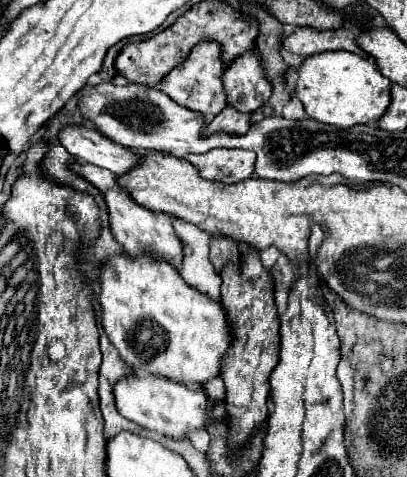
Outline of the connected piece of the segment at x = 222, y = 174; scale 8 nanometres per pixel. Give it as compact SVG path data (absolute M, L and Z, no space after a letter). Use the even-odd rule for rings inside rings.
M212 149L202 155L186 157L206 179L222 183L238 183L252 175L254 153L244 149Z

